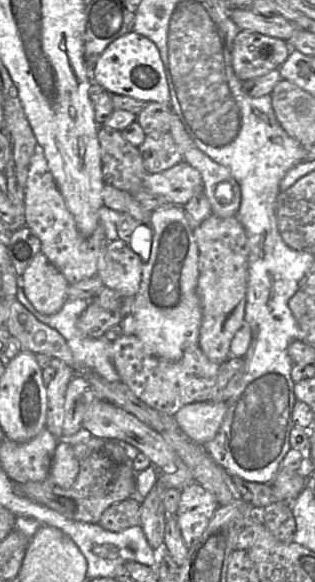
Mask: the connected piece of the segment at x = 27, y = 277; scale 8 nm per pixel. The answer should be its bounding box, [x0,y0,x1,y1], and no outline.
[21,252,70,315]

